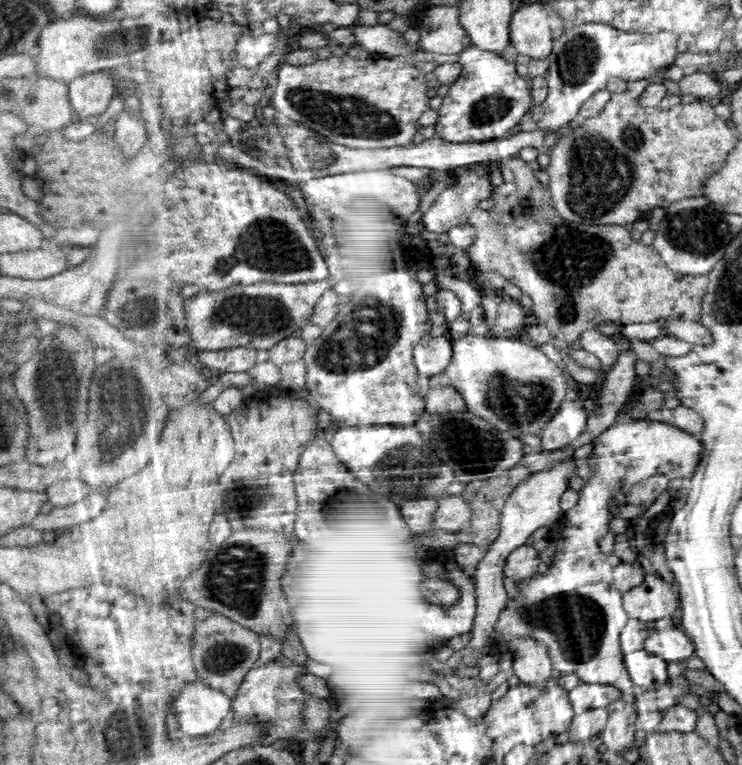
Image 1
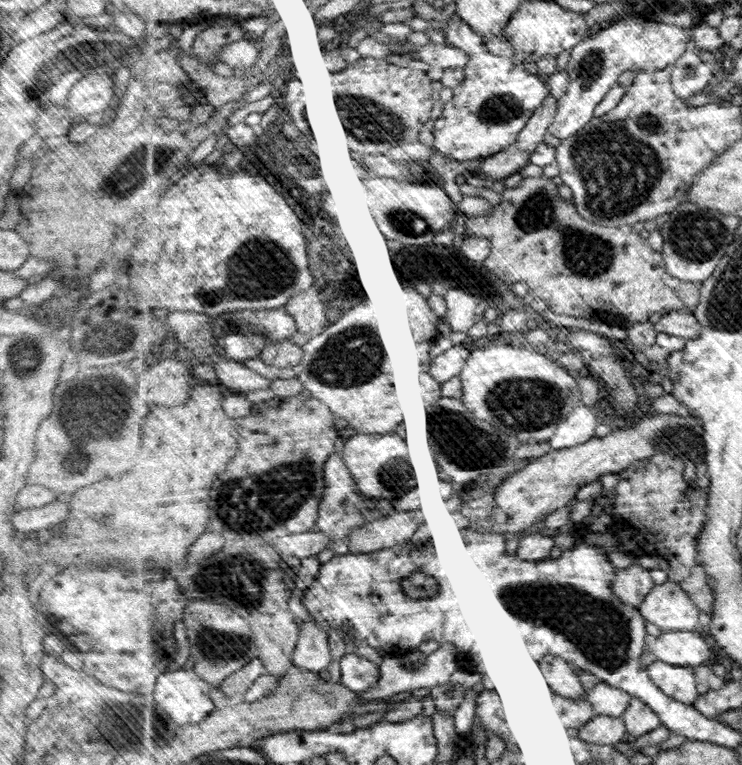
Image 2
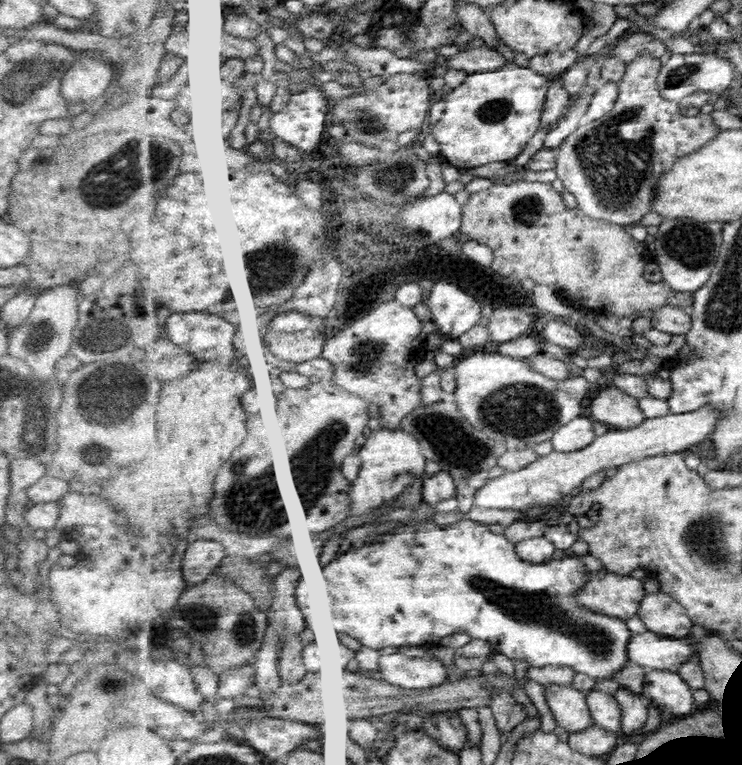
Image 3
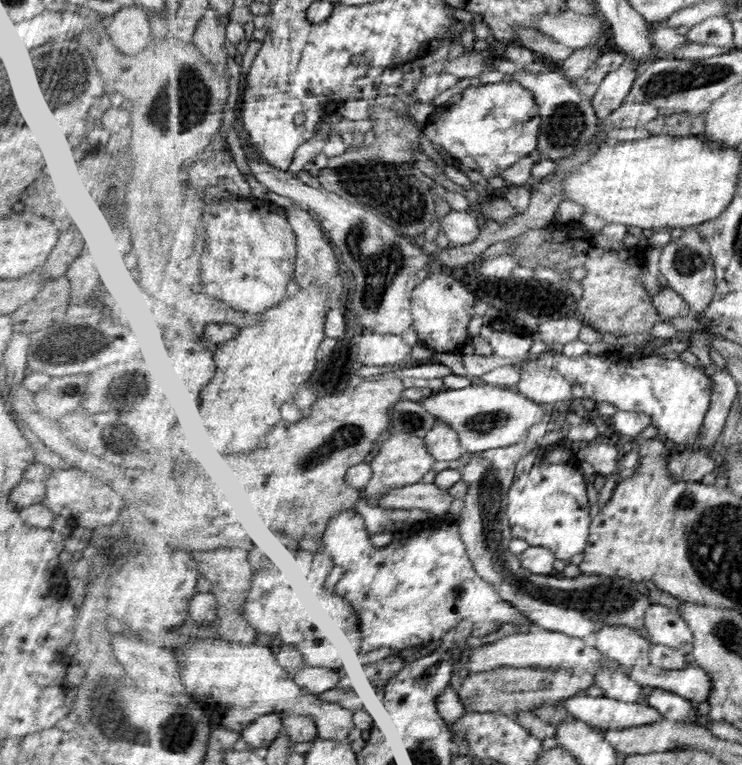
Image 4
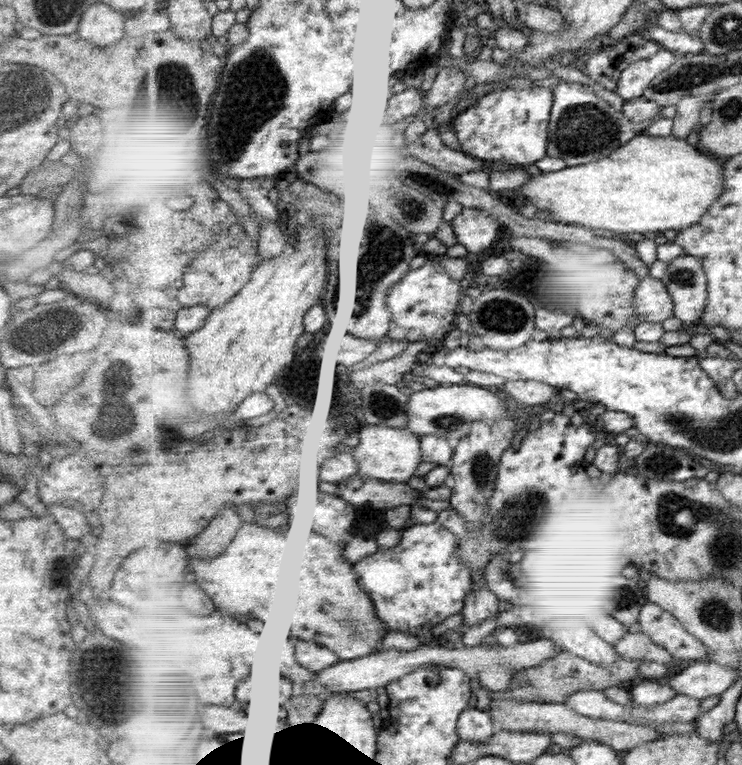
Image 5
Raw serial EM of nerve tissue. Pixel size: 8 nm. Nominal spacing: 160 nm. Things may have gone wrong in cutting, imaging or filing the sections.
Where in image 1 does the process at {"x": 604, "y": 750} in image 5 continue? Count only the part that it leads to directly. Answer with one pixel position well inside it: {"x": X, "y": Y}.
{"x": 532, "y": 662}

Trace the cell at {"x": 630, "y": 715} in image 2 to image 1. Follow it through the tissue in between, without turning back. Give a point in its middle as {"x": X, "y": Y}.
{"x": 620, "y": 735}

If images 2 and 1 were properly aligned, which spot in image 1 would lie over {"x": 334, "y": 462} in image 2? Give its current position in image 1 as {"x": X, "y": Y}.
{"x": 322, "y": 460}

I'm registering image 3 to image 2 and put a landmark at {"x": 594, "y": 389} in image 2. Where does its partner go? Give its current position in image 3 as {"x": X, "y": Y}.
{"x": 592, "y": 391}

